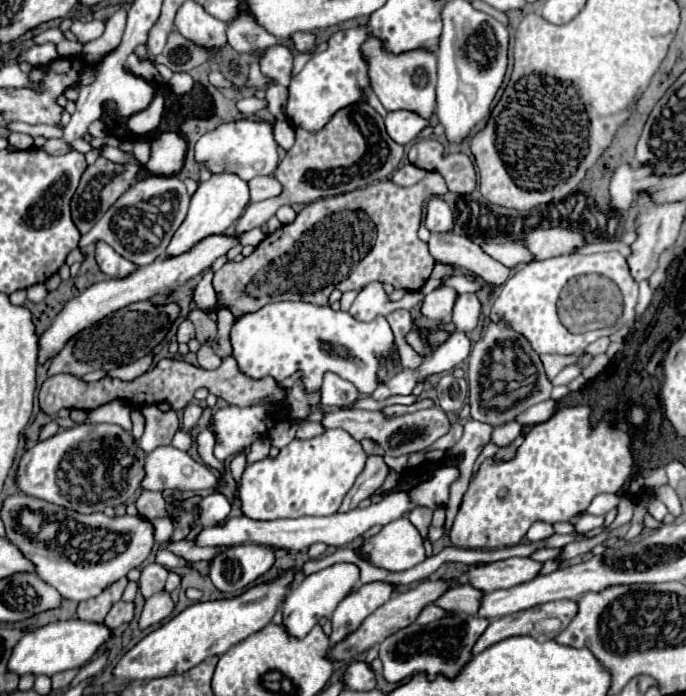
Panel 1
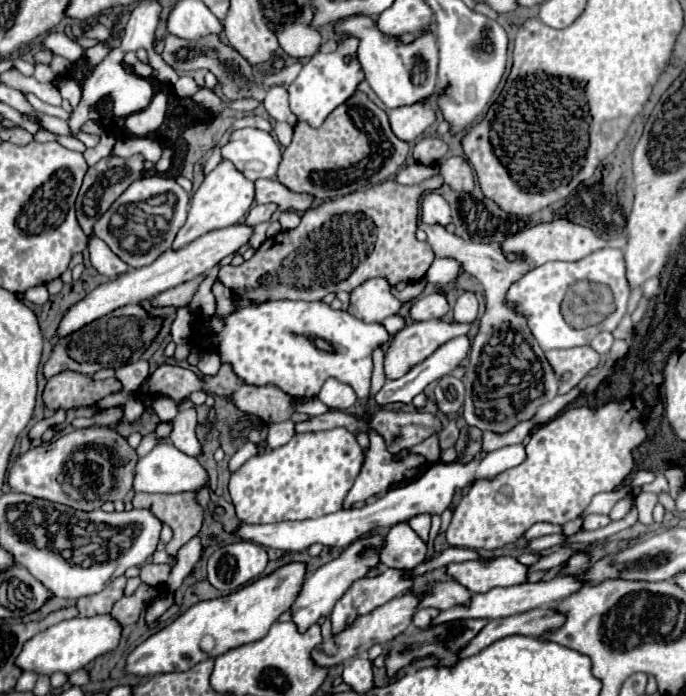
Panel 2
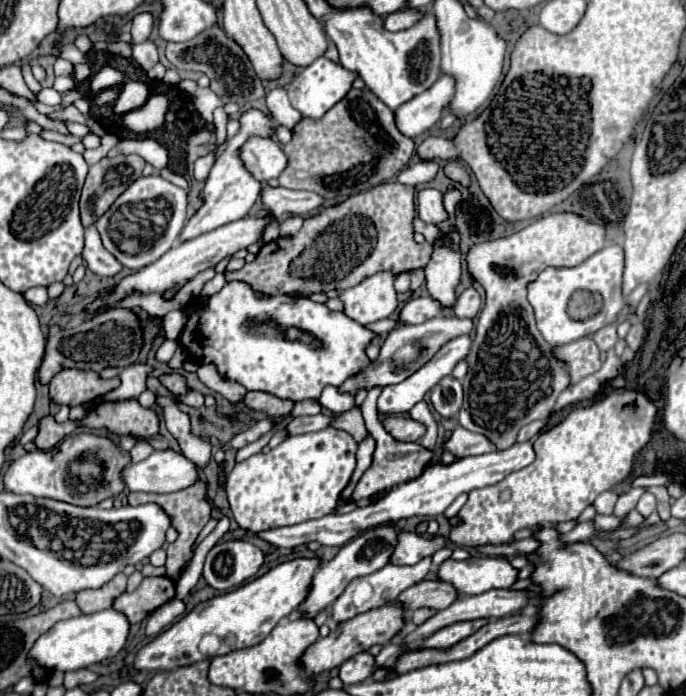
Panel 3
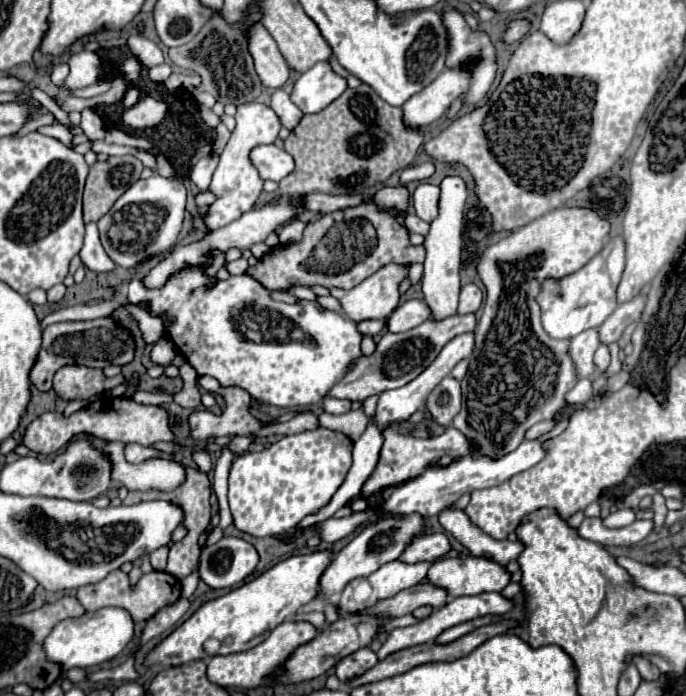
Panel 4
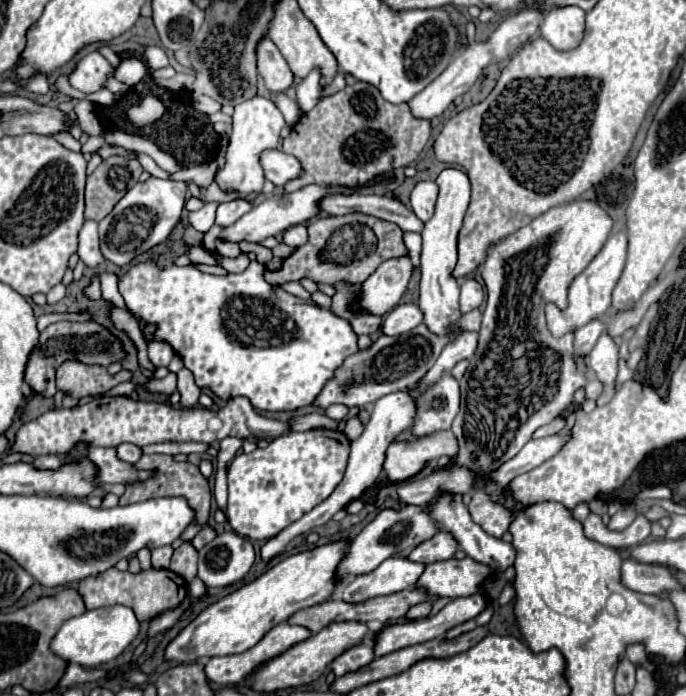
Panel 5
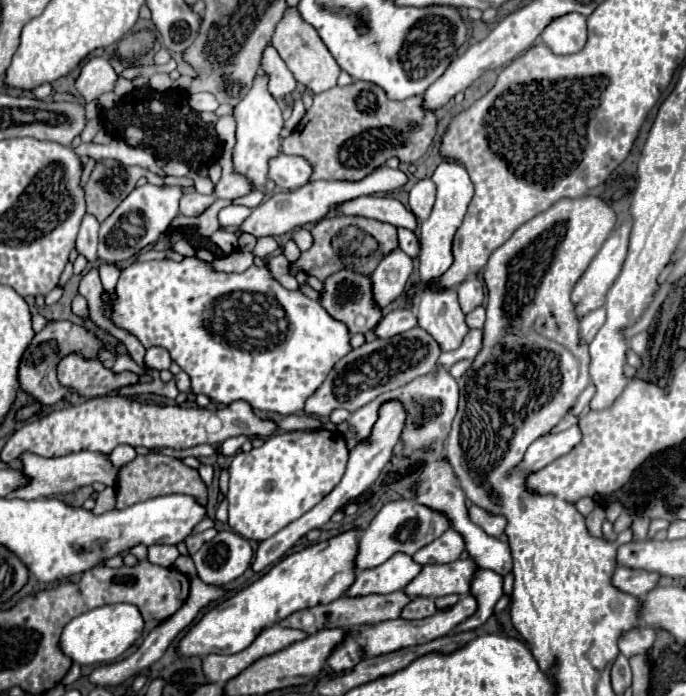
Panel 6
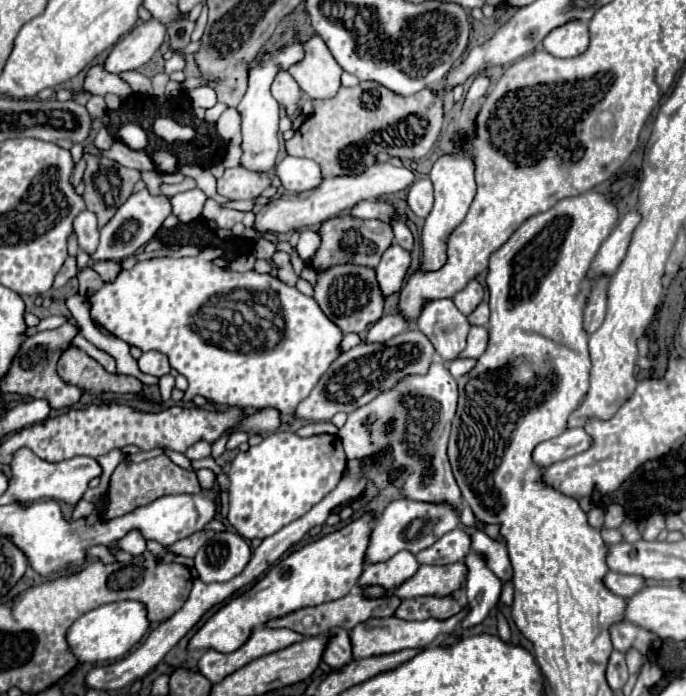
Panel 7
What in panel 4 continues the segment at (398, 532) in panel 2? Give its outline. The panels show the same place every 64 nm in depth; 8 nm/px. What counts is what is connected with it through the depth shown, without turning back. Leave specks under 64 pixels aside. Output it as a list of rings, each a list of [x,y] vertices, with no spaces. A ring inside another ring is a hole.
[[[426,534],[412,540],[408,550],[400,556],[402,562],[414,564],[414,562],[434,562],[450,552],[450,542],[446,534]]]

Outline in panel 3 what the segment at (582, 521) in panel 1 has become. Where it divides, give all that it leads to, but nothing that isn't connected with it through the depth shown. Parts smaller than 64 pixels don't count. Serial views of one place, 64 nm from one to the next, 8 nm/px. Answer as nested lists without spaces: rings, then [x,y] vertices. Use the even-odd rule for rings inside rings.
[[[610,514],[610,516],[596,516],[596,518],[594,518],[594,524],[596,524],[596,528],[600,528],[600,530],[612,530],[612,528],[622,526],[624,520],[626,520],[626,518],[618,518],[618,516]]]

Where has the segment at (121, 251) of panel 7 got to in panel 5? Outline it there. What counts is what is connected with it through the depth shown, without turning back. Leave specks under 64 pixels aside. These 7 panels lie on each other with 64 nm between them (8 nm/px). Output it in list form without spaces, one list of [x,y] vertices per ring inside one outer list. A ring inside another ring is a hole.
[[[150,176],[146,182],[138,182],[126,192],[126,196],[114,206],[114,210],[100,222],[100,252],[106,260],[126,266],[138,254],[164,242],[172,228],[178,224],[186,198],[186,184],[176,180],[160,180]]]

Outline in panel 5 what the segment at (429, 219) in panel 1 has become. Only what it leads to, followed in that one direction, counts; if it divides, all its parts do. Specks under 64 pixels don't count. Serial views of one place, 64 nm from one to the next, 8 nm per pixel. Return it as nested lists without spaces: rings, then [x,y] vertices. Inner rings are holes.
[[[418,182],[410,194],[410,204],[414,214],[426,222],[434,214],[434,204],[438,196],[438,186],[434,182]]]

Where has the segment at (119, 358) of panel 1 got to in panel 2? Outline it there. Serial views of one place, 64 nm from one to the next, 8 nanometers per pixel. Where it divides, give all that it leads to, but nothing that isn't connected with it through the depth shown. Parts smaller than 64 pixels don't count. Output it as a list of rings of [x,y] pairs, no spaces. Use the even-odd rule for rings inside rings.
[[[128,304],[122,306],[86,326],[80,330],[68,334],[66,338],[58,338],[56,344],[52,346],[52,354],[44,364],[44,378],[52,378],[60,372],[74,370],[80,374],[94,374],[102,368],[120,368],[124,364],[136,362],[142,352],[150,346],[154,336],[160,330],[160,320],[158,318],[148,318],[148,314],[138,306],[138,304]]]

